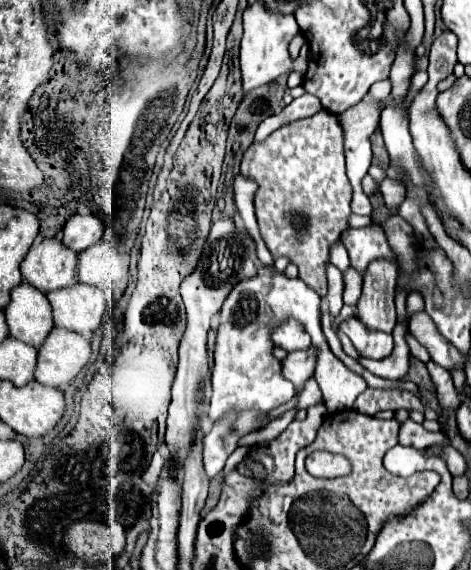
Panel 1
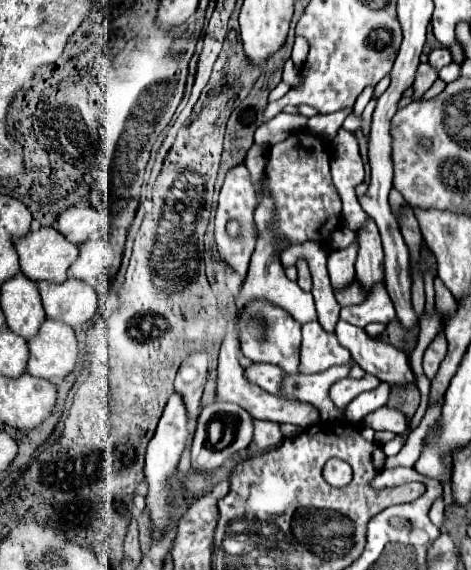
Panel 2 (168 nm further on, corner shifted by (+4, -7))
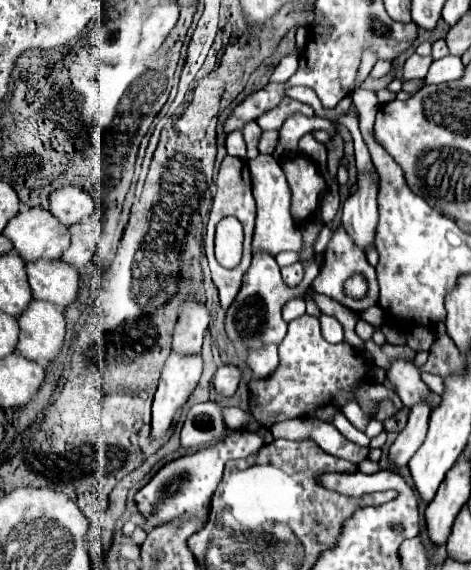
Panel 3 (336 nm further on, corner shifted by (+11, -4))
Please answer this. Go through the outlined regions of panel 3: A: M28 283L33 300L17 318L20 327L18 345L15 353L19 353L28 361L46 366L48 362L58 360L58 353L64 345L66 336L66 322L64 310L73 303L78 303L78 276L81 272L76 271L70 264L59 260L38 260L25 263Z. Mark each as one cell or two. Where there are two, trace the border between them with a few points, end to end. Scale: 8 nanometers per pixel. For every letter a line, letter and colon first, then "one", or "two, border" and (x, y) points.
A: two, border (33, 300), (45, 300), (54, 303), (63, 310)

